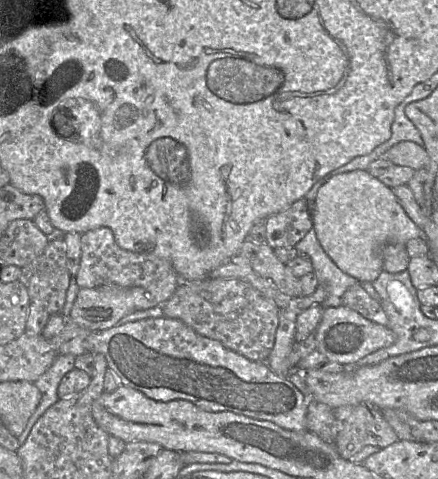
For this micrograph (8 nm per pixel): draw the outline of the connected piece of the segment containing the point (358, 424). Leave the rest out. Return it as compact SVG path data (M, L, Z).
M308 399L306 429L332 445L346 460L350 460L366 446L377 446L382 449L399 440L393 428L381 415L380 410L365 404L331 407Z

